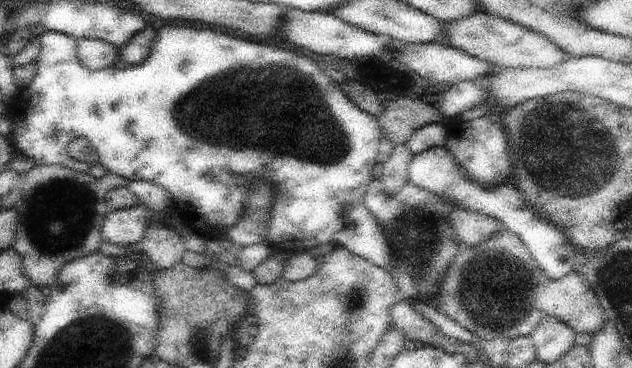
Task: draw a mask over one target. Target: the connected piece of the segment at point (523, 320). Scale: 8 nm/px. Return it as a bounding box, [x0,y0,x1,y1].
[430,227,605,339]

